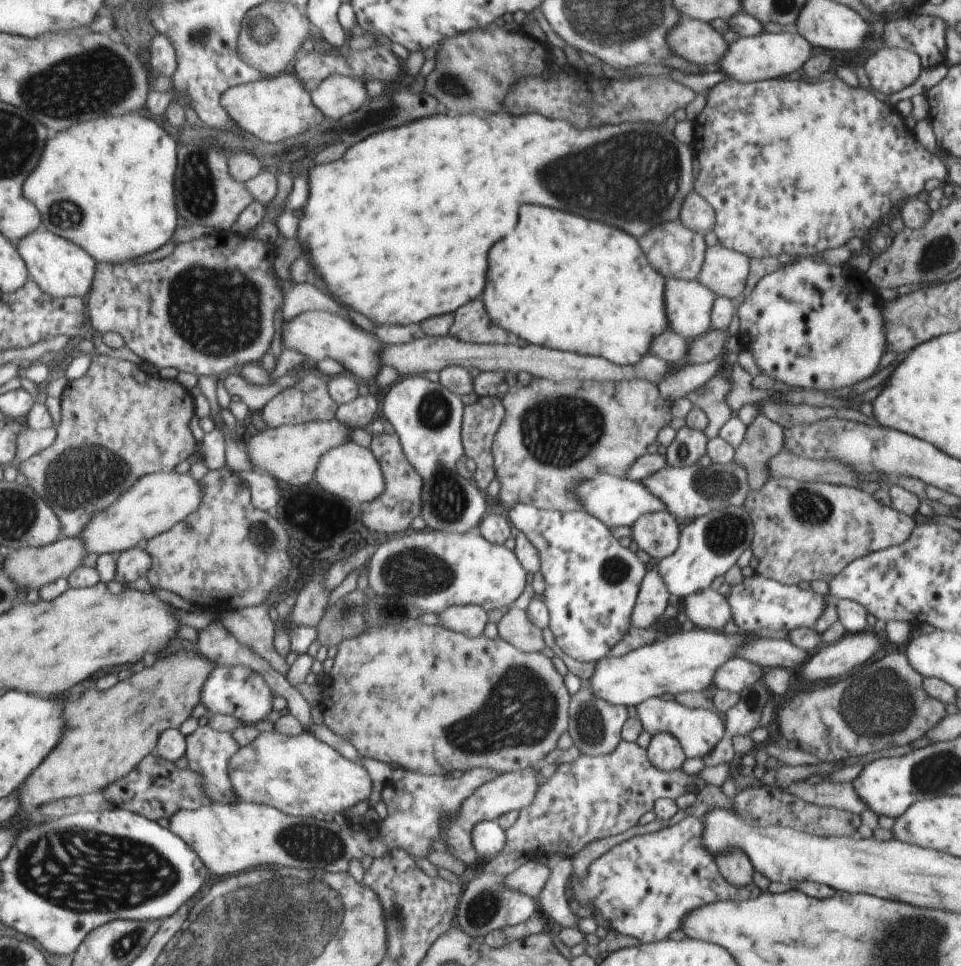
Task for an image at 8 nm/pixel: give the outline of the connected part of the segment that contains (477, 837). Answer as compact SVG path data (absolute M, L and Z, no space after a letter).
M497 820L476 823L471 839L478 856L486 859L498 856L507 843L505 831L498 825Z

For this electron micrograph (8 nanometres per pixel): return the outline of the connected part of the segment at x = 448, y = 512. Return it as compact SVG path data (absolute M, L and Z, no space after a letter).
M410 375L394 383L382 402L382 412L386 420L392 424L394 432L398 435L402 450L415 471L423 478L421 492L421 514L426 528L433 531L449 533L463 533L471 531L486 514L485 492L482 492L474 478L464 479L456 472L456 462L465 459L466 454L462 442L463 408L465 405L460 397L450 392L438 381L430 381L424 375Z

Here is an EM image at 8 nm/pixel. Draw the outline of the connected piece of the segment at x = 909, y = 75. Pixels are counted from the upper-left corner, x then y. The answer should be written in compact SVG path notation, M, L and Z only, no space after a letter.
M883 47L864 64L874 90L886 96L914 83L922 69L919 56L901 48Z

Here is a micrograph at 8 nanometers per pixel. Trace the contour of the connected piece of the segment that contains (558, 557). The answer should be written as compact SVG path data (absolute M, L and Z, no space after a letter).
M518 503L508 508L507 518L512 522L512 526L524 534L530 541L530 544L539 552L540 572L544 578L544 602L549 610L549 625L554 635L556 644L565 652L570 658L578 660L578 662L592 662L592 660L600 660L607 656L608 651L620 642L626 633L631 629L631 614L636 604L637 594L640 590L640 583L647 573L646 566L638 559L635 552L622 546L618 539L611 534L611 529L604 526L597 518L590 516L588 513L580 511L546 511L536 508L532 505L525 505Z

